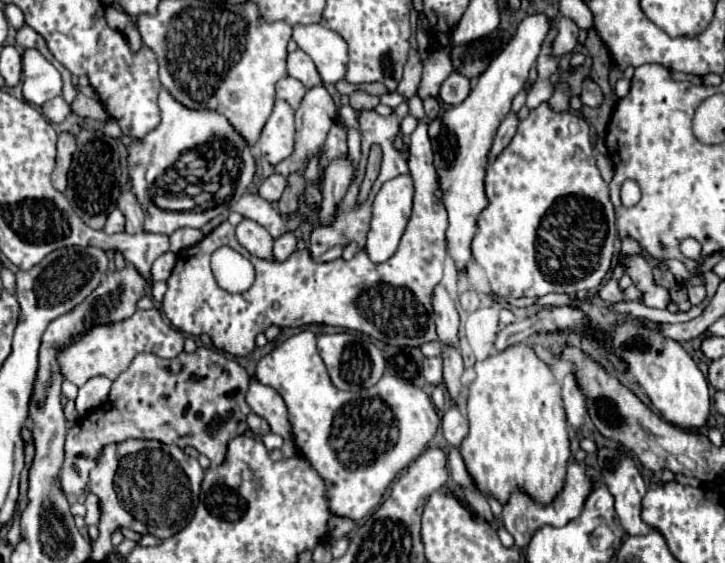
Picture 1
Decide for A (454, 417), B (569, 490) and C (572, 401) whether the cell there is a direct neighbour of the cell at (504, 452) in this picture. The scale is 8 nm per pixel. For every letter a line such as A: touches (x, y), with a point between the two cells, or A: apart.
A: touches (468, 427)
B: touches (536, 499)
C: touches (563, 404)

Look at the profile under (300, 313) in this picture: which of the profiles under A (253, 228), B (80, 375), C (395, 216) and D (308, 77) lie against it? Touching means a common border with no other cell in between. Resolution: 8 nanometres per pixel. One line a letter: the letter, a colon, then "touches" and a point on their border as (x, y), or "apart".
A: touches (238, 240)
B: touches (171, 324)
C: touches (404, 230)
D: apart

